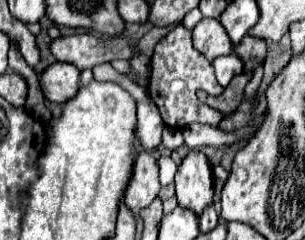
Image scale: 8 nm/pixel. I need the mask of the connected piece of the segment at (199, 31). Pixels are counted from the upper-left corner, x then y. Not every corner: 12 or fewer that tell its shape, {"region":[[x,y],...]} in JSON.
{"region":[[215,18],[193,30],[193,46],[207,58],[231,54],[231,40]]}

